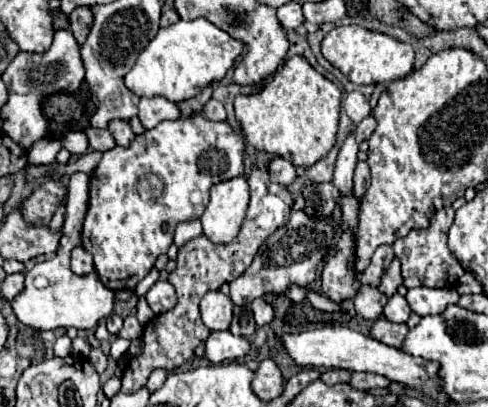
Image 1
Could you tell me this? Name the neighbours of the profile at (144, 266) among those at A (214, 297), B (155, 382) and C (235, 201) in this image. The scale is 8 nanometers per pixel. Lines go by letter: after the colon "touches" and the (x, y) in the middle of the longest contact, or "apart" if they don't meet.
A: apart
B: apart
C: touches (210, 189)

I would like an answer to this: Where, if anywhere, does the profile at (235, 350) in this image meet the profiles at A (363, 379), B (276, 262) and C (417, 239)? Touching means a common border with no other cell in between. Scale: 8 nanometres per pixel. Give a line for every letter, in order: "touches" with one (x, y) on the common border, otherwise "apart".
A: apart
B: touches (239, 335)
C: apart

